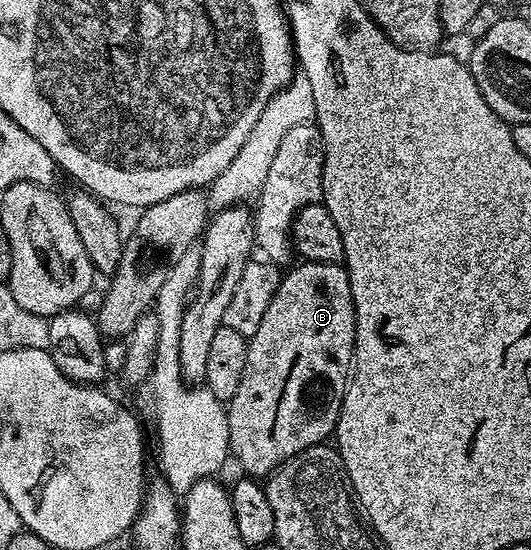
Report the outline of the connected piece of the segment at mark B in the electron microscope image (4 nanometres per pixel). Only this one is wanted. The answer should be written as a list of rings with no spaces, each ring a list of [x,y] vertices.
[[[300,261],[292,265],[279,279],[279,287],[269,300],[269,309],[265,311],[265,320],[261,320],[261,325],[257,332],[247,344],[247,359],[245,360],[245,372],[241,372],[241,384],[237,384],[237,392],[231,398],[227,406],[227,423],[229,424],[229,440],[231,441],[231,454],[239,461],[239,466],[243,469],[244,475],[256,480],[266,479],[285,460],[289,460],[295,454],[300,454],[303,450],[308,450],[314,446],[326,443],[334,435],[335,425],[341,412],[343,397],[347,391],[347,383],[350,379],[355,360],[355,305],[351,295],[351,285],[346,269],[342,265],[333,262],[309,262]]]

